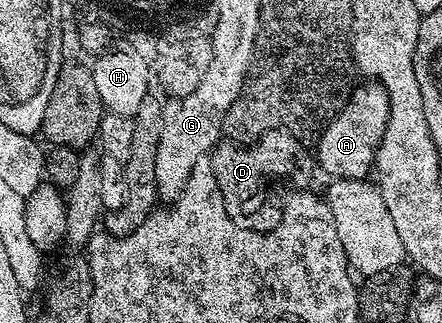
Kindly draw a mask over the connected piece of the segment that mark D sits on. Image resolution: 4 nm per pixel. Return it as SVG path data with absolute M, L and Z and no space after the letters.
M279 129L267 131L261 139L249 145L239 145L233 141L219 142L208 158L216 173L216 185L220 185L220 197L224 197L224 209L234 224L242 229L265 232L273 229L280 221L280 211L266 205L266 186L270 179L287 179L295 183L295 188L311 186L316 172L316 159L311 148L290 131Z

